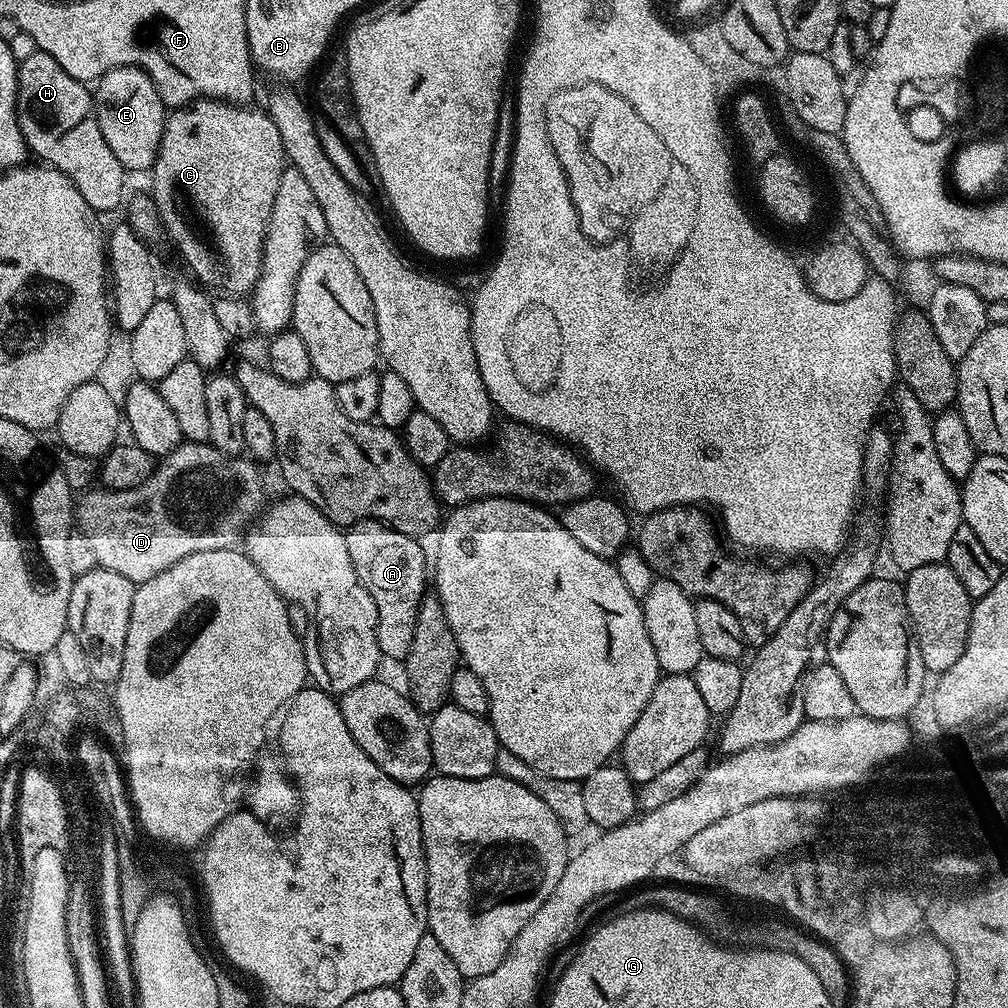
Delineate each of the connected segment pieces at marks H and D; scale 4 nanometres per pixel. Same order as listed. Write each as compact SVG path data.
M37 50L16 69L16 121L29 153L41 156L45 165L66 174L90 207L97 214L105 214L125 199L126 169L114 158L114 150L106 146L106 138L98 130L93 93L84 88L87 87L66 74L50 54Z
M182 442L155 465L152 476L146 478L142 486L126 490L85 491L81 495L85 496L81 500L79 497L75 505L74 520L86 542L90 542L97 565L114 570L114 574L122 574L122 578L130 578L132 584L139 586L190 554L236 548L241 543L244 533L266 507L264 480L255 467L259 468L251 459L243 455L227 456L211 443Z

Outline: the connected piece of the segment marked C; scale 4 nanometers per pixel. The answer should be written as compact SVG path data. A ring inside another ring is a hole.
M201 98L193 100L191 104L181 104L173 107L167 113L162 142L156 155L156 163L150 169L150 177L152 176L150 195L156 201L156 208L160 212L163 231L168 231L168 236L176 243L176 248L180 251L181 258L192 267L193 274L191 273L191 275L205 289L213 290L212 288L217 288L220 294L227 294L232 298L247 297L252 289L256 287L256 279L260 277L264 258L264 233L268 231L268 219L274 210L274 198L278 194L278 182L282 178L286 167L282 134L278 134L278 126L274 126L274 122L268 117L267 111L260 109L259 112L258 109L252 107L237 106L227 100L215 98Z

